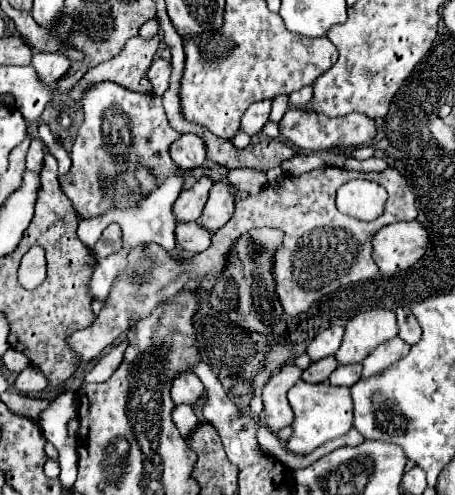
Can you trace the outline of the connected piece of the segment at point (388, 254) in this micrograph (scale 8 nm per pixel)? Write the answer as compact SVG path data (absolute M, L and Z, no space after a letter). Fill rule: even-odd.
M417 220L395 222L373 236L373 260L381 274L391 276L411 268L425 254L427 246L427 232Z

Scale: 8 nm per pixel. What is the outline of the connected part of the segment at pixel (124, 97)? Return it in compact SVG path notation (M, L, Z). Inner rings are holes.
M103 82L87 90L81 104L85 120L71 148L73 166L61 180L63 192L73 198L73 208L81 218L97 218L107 210L139 204L147 194L141 192L141 184L135 178L137 164L149 166L157 186L177 172L177 166L167 156L167 148L181 134L167 124L159 96L127 92L119 84Z

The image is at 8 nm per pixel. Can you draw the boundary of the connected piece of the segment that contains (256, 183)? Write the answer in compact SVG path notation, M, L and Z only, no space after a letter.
M237 168L229 170L227 182L245 194L255 194L267 186L267 172L257 168Z

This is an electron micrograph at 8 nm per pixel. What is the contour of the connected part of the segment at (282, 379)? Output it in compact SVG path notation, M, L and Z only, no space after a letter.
M287 362L281 370L273 372L269 382L261 390L263 398L263 418L269 430L277 432L279 428L285 428L293 420L293 410L287 400L289 388L301 378L301 370L293 364Z

